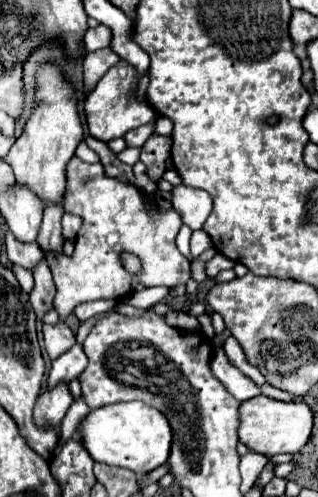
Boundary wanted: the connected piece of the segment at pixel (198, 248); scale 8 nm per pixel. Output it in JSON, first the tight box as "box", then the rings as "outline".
{"box":[190,229,212,258],"outline":[[[203,229],[193,231],[190,239],[190,252],[193,258],[199,257],[210,247],[212,247],[211,238]]]}

